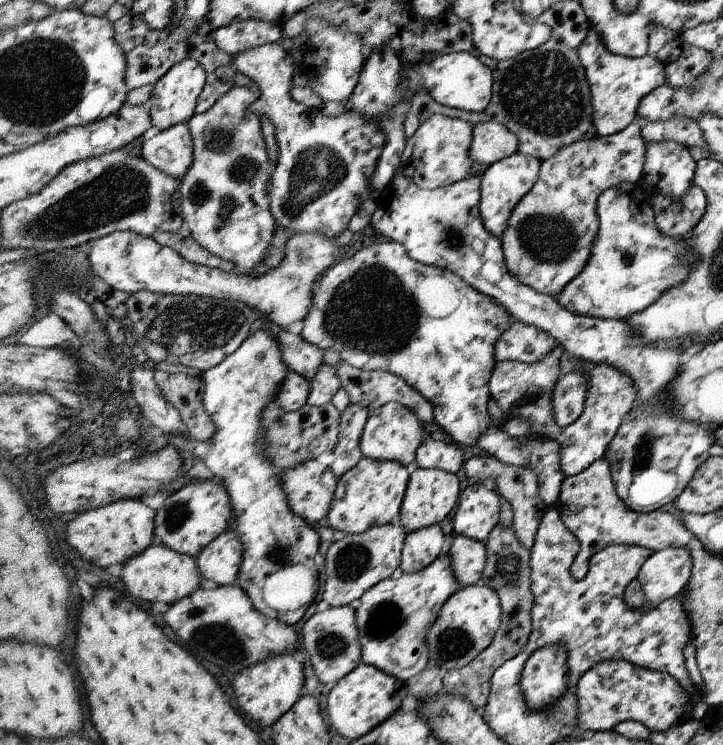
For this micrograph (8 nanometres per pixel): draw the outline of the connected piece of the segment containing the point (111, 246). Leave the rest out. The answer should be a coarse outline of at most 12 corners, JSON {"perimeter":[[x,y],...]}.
{"perimeter":[[294,233],[259,277],[190,262],[154,237],[96,240],[96,275],[147,290],[242,301],[283,329],[311,312],[340,256]]}

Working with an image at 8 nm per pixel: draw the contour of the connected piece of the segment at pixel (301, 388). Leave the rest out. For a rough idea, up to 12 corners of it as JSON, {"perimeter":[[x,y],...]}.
{"perimeter":[[288,372],[275,401],[286,412],[307,404],[311,381]]}

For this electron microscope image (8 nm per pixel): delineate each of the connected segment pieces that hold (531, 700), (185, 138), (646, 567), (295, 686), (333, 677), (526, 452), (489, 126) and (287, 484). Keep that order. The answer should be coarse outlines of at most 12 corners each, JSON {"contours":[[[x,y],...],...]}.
{"contours":[[[546,645],[520,678],[530,708],[552,706],[567,689],[567,650]],[[189,124],[144,142],[143,156],[181,183],[195,165]],[[663,546],[639,570],[647,611],[691,578],[690,550]],[[278,655],[241,670],[238,704],[272,727],[302,697],[304,665]],[[351,605],[314,614],[304,648],[322,684],[362,662]],[[491,429],[478,441],[500,464],[537,474],[540,498],[551,507],[566,478],[554,439],[512,440]],[[494,121],[474,125],[470,155],[490,166],[518,152],[519,139]],[[332,452],[280,471],[294,514],[318,524],[338,476]]]}

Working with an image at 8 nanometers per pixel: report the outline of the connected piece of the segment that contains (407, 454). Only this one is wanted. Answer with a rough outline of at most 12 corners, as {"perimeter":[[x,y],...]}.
{"perimeter":[[400,403],[372,411],[360,450],[415,464],[429,427]]}

